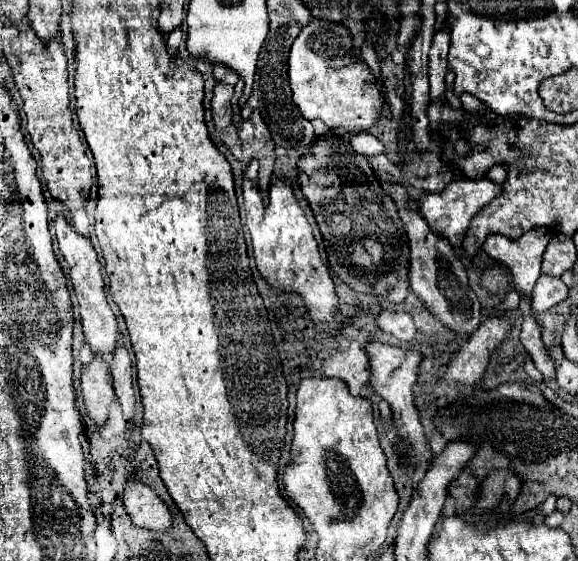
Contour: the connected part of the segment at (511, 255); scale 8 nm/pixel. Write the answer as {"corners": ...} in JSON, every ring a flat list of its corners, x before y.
{"corners":[[534,228,518,240,508,240,502,234,488,234,482,248,488,256,500,258,514,274,514,286,526,294,532,292,540,272,542,254,548,246,548,230]]}

